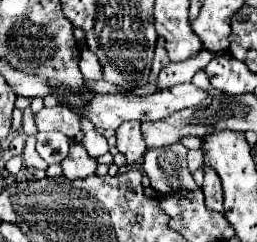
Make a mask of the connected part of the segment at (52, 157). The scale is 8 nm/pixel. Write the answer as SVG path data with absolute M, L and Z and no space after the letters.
M53 131L53 133L37 133L37 153L47 165L61 163L69 151L69 137Z

